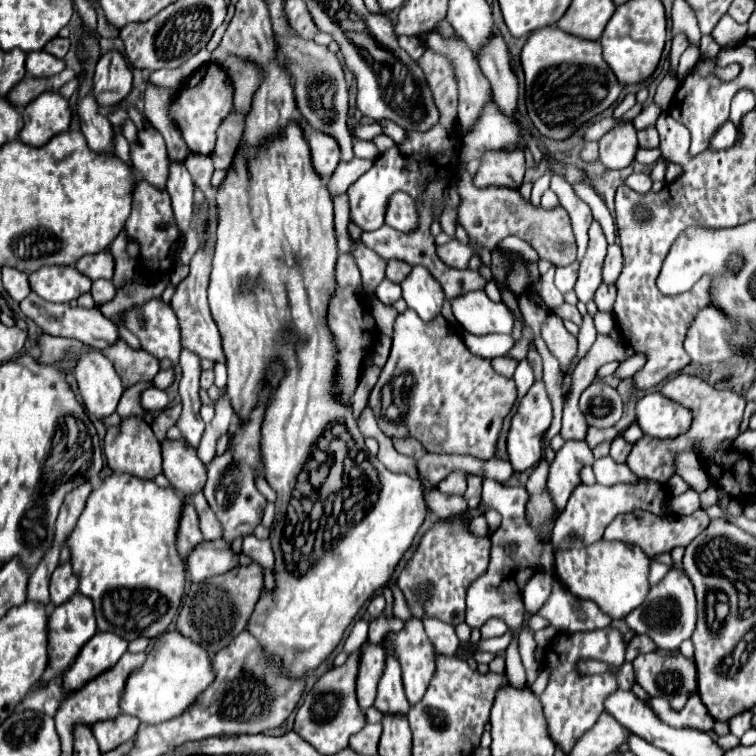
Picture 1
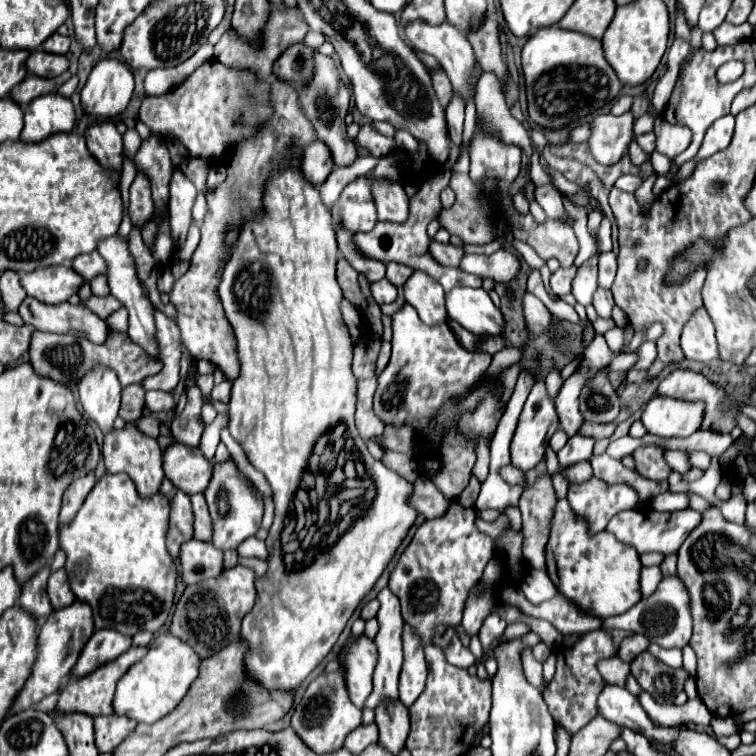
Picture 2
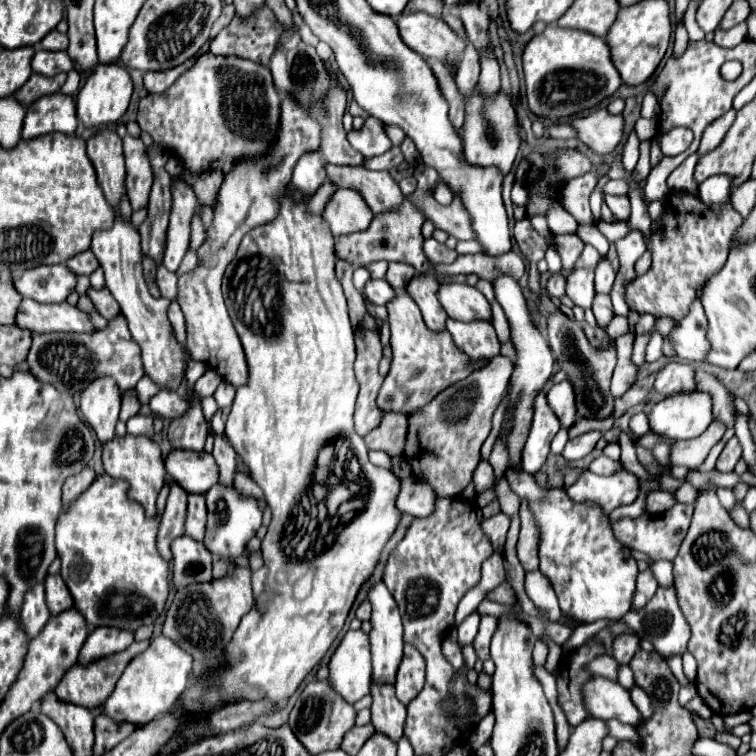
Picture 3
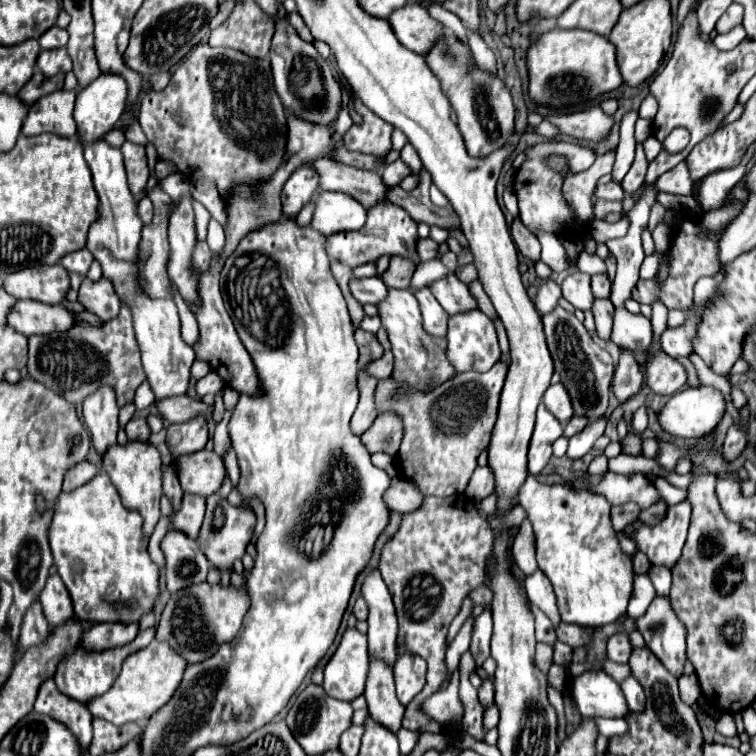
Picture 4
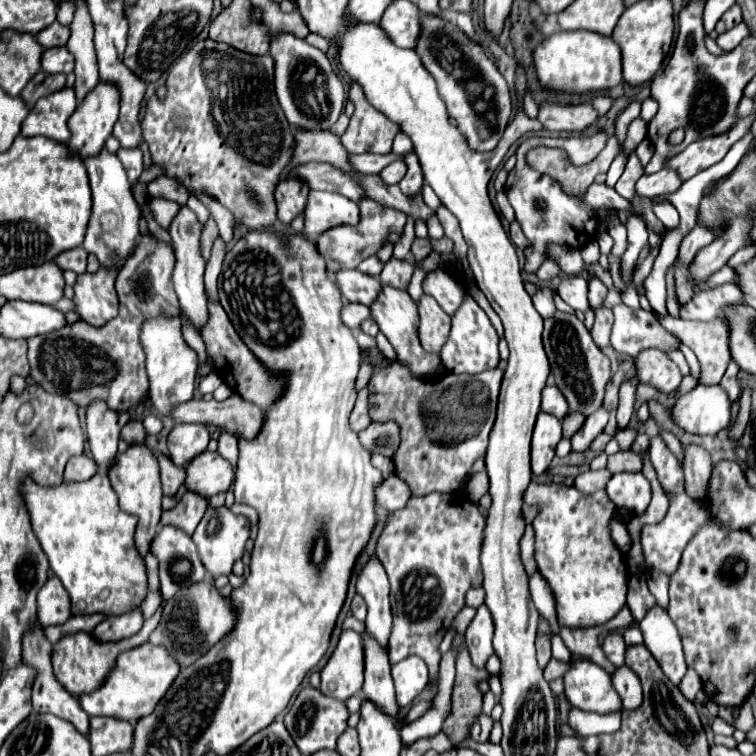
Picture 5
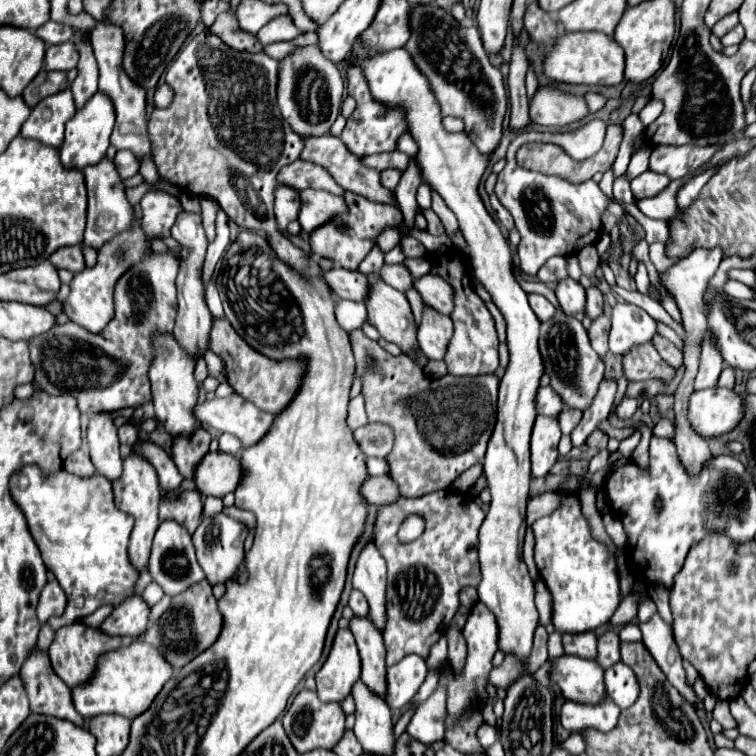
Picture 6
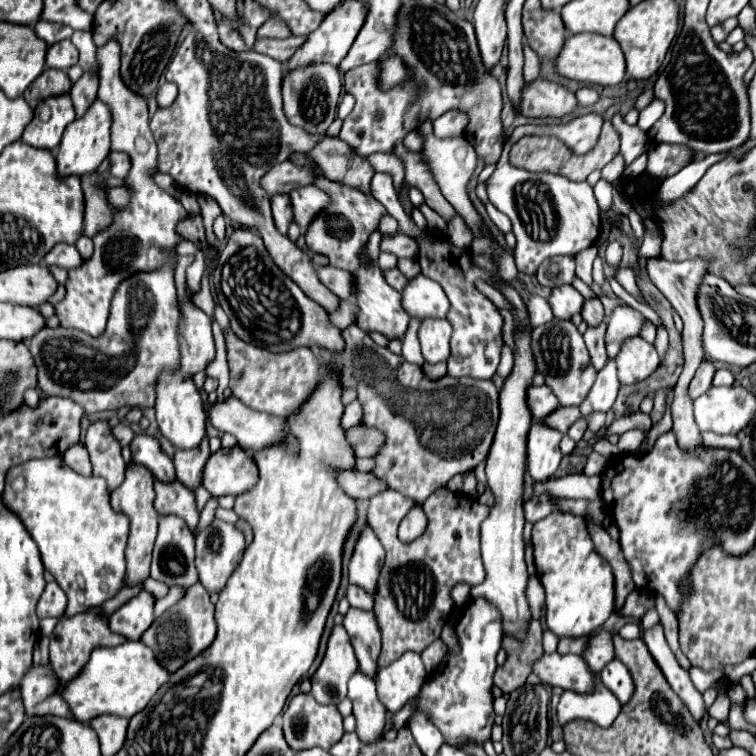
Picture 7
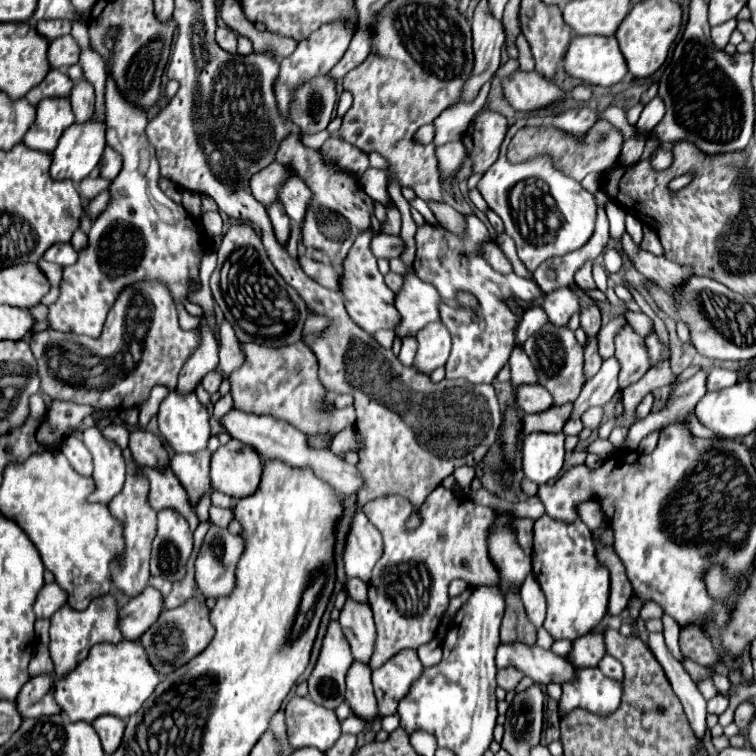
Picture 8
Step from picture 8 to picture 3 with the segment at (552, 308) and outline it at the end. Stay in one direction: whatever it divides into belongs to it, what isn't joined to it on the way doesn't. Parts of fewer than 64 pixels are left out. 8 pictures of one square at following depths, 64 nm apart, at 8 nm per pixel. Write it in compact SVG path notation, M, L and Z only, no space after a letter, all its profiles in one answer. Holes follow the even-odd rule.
M580 268L572 270L568 276L568 288L566 294L572 298L576 306L590 308L594 300L594 270L592 268Z

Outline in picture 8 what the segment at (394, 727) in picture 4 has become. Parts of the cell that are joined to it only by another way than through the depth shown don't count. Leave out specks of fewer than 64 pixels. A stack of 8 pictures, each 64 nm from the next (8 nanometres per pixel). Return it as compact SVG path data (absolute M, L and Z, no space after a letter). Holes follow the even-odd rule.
M348 598L344 610L340 612L340 626L350 642L354 660L368 664L376 644L376 626L372 620L370 606L358 604Z

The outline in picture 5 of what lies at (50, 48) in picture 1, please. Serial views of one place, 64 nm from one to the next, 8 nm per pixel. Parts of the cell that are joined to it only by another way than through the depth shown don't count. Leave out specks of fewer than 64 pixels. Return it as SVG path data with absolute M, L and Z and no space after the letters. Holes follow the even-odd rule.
M54 22L48 28L44 28L42 32L38 32L36 40L40 42L42 48L54 48L54 46L66 46L68 36L70 36L70 28Z

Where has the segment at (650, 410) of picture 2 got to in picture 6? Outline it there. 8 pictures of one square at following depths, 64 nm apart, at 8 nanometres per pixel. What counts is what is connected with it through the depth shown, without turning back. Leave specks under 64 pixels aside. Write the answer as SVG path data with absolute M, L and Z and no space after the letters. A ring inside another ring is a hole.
M706 388L692 392L688 398L688 422L692 430L704 438L720 436L738 426L744 416L746 402L728 388Z

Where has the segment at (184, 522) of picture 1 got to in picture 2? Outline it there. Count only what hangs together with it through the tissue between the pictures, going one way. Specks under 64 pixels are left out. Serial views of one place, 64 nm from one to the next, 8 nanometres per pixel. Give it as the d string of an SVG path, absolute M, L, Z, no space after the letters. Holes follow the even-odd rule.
M176 492L170 498L172 502L172 510L170 510L170 530L168 530L168 552L178 558L180 554L180 544L192 540L192 524L194 524L194 516L192 516L192 506L190 506L190 498L184 492Z

